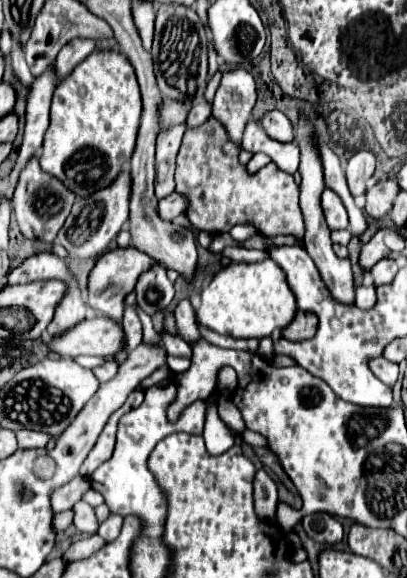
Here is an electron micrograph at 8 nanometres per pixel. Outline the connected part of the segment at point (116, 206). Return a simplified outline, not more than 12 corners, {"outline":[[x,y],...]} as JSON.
{"outline":[[132,177],[80,197],[58,241],[100,257],[128,219]]}

